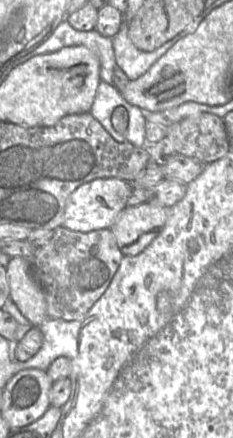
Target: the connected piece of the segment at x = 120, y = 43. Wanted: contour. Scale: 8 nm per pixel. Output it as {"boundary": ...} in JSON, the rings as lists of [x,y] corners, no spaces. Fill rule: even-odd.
{"boundary":[[[124,20],[116,35],[112,37],[116,65],[124,72],[129,81],[134,81],[142,76],[178,40],[192,33],[198,25],[196,20],[159,48],[152,52],[143,52],[136,49],[128,38],[128,21]]]}

